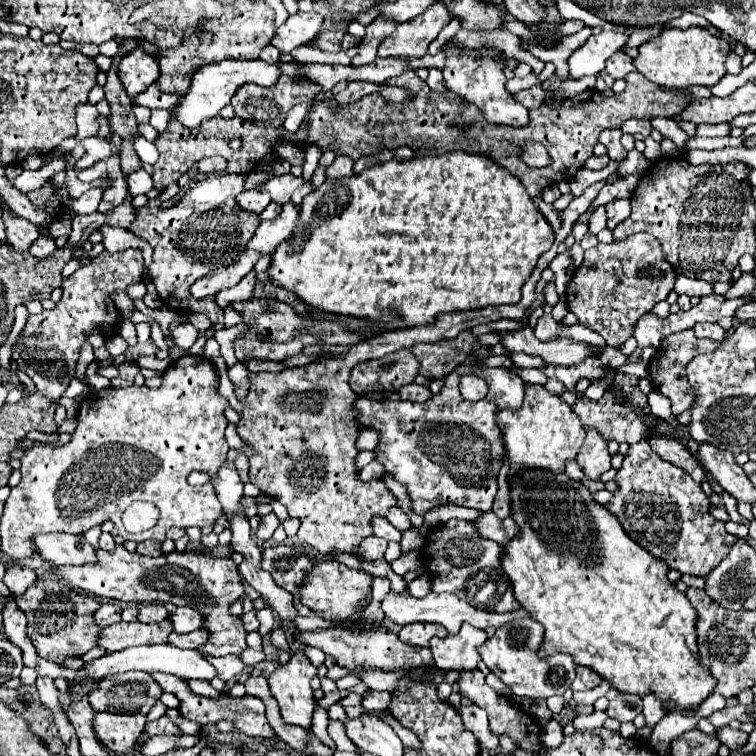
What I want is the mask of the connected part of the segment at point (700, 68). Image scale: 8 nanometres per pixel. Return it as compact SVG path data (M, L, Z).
M691 26L687 30L667 28L657 38L639 46L639 56L633 60L635 70L647 80L663 88L689 88L689 86L715 86L725 76L727 40L709 34L705 28Z

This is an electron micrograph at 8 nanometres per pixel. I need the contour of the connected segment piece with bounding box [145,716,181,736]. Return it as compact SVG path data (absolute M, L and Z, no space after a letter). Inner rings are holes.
M161 716L155 722L147 722L145 730L159 730L161 734L169 734L169 736L181 736L181 730L177 728L177 724L173 724L167 716Z

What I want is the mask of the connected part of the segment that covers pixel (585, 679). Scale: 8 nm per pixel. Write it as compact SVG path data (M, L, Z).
M577 666L575 672L577 672L577 676L575 676L573 684L571 684L571 690L573 690L573 692L579 692L579 690L591 690L591 688L595 688L595 686L601 684L599 674L595 674L591 668Z

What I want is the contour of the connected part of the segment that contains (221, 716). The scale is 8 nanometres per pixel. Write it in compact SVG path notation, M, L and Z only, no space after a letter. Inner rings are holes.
M153 672L151 674L151 678L163 688L163 692L171 692L171 694L175 694L177 698L179 698L179 712L181 712L181 716L185 716L185 718L189 718L189 720L193 720L193 722L199 722L201 726L205 726L205 724L217 724L219 720L229 720L229 722L233 722L235 724L235 728L237 730L241 730L243 734L247 734L247 736L257 736L257 738L271 738L271 736L275 736L275 732L271 730L271 726L269 726L269 722L267 722L267 718L265 718L265 706L263 706L263 702L259 700L259 698L255 698L255 696L243 696L243 698L229 698L229 696L221 696L221 698L203 698L203 696L197 696L197 694L193 694L191 692L191 688L183 682L183 680L179 680L177 676L169 676L169 674L161 674L161 672Z

